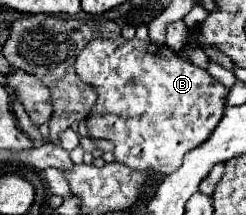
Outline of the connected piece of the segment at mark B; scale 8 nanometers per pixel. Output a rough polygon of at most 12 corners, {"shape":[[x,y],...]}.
{"shape":[[96,38],[88,134],[170,174],[228,90],[149,39]]}

